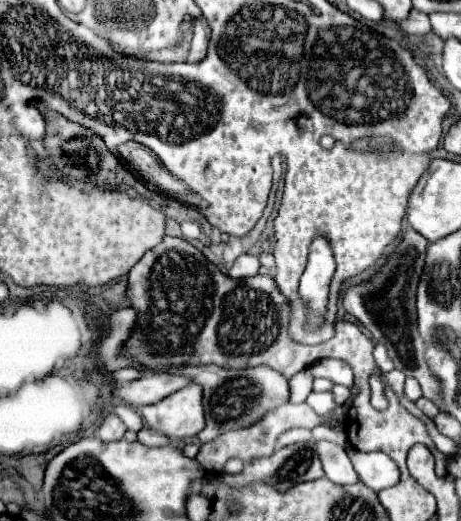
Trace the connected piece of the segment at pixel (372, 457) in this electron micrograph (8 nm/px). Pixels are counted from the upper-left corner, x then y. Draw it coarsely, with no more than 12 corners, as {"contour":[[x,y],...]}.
{"contour":[[347,453],[361,483],[375,493],[399,483],[385,453]]}

